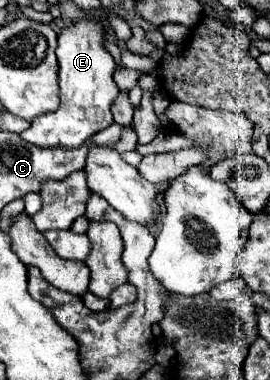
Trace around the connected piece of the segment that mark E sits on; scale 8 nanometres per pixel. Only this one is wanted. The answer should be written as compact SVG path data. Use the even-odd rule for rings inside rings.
M83 19L63 29L55 53L59 61L61 107L31 121L31 127L23 131L21 137L37 147L81 147L87 137L113 123L111 105L119 95L119 87L113 81L117 65L109 51L103 47L101 23L91 19Z

